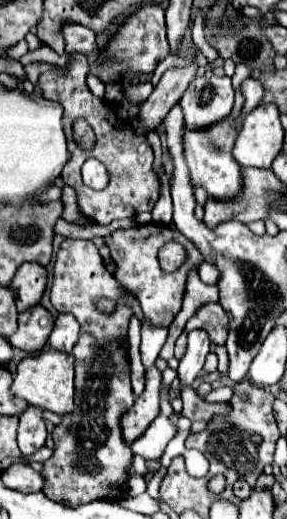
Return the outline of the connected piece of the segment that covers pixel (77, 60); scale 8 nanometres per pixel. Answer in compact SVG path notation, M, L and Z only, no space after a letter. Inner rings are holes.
M73 54L63 68L53 68L53 70L43 72L39 76L39 84L43 88L45 98L59 102L65 110L63 112L63 128L71 130L73 118L83 118L91 124L91 128L95 130L95 136L97 136L97 142L91 148L91 152L83 152L77 148L77 144L73 140L71 142L67 140L67 148L69 148L71 158L61 172L61 180L67 186L75 188L79 210L91 222L109 224L115 218L133 218L141 212L151 212L157 198L159 198L159 180L151 170L153 150L151 150L147 138L137 136L131 128L123 128L119 118L113 114L115 110L91 94L91 90L85 84L87 72L89 72L87 56ZM87 158L97 158L99 162L103 162L107 166L111 180L109 180L109 186L105 190L93 190L93 188L83 184L81 166Z

